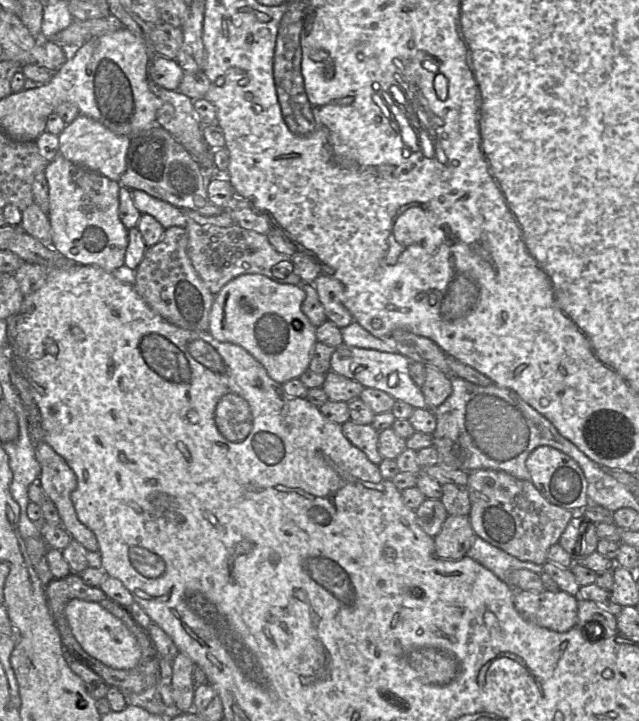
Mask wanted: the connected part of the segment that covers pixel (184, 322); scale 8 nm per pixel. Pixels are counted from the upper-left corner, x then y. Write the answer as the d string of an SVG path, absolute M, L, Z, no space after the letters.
M173 226L165 229L160 241L147 247L136 269L135 288L146 304L171 324L186 330L208 331L215 295L193 267L187 245L188 233L185 228Z

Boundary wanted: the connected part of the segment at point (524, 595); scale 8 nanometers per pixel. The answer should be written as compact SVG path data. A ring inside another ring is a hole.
M561 590L540 593L516 591L514 596L514 606L524 619L559 633L576 627L578 602L577 596Z

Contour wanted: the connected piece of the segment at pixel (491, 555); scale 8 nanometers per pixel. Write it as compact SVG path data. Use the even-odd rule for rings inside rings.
M477 536L466 556L490 570L500 580L509 583L509 575L516 570L529 570L541 575L543 565L521 561Z

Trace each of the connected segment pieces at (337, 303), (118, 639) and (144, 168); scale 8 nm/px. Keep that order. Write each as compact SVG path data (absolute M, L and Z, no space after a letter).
M320 274L312 284L317 290L328 320L339 328L344 328L354 321L343 303L344 286L340 281Z
M74 598L67 602L64 613L74 637L91 657L116 670L129 671L137 667L142 657L138 640L100 601Z
M155 124L130 136L126 155L126 170L118 181L129 190L142 190L180 209L190 209L205 216L218 215L223 208L215 206L208 197L207 185L211 177L203 177L202 168L191 154L162 126Z

